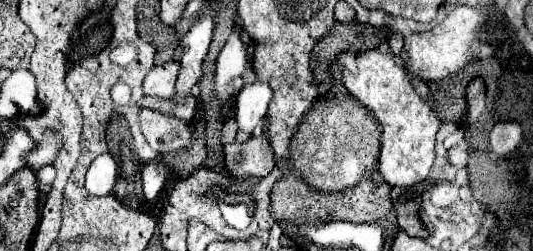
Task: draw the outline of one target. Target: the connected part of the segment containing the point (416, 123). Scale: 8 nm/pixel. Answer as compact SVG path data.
M378 49L366 51L356 57L356 65L356 73L348 69L344 71L344 85L382 127L378 161L380 175L392 187L412 187L424 181L434 163L434 141L440 127L436 113L418 97L410 85L410 75L394 63L392 55L380 53Z

